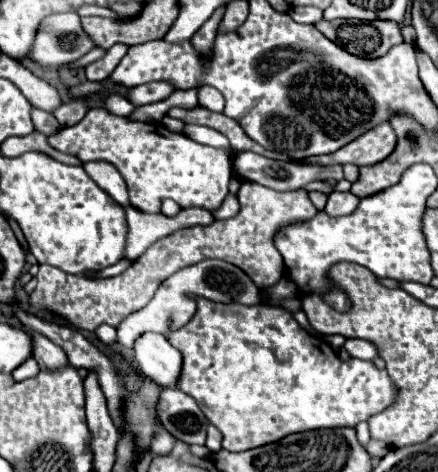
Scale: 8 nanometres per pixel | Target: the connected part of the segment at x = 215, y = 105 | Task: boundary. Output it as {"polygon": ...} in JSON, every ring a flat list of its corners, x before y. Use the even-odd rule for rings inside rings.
{"polygon":[[202,86,200,92,198,92,198,102,204,104,212,112,222,112,224,110,224,96,222,96,222,92,218,88]]}

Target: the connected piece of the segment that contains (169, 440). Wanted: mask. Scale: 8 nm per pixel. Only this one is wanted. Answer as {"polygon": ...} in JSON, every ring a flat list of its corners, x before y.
{"polygon":[[156,430,156,436,152,440,152,454,160,454,160,456,168,456,174,448,176,440,166,432,166,430]]}

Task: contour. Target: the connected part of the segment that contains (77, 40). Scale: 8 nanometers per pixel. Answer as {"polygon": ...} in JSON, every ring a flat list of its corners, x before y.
{"polygon":[[52,14,38,28,32,60,42,66,62,66,78,60,92,48,96,44,92,44,90,36,84,36,78,14]]}

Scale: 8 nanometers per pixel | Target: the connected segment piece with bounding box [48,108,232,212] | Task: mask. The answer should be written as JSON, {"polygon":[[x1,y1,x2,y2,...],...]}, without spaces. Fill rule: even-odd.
{"polygon":[[90,108,78,124,60,128,56,134,48,137,48,142,56,150,72,154,72,156,80,158,82,162,104,160,104,162,114,164,124,178,130,204,144,212,160,212,160,202,166,198,172,198,182,208,198,206,198,208,206,208,206,210,216,210,228,196,228,180,232,176,230,150,220,150,220,148,212,148,212,146,194,142,186,134,170,132,162,124,144,124,138,120,130,120,128,116,116,116,106,108]]}

